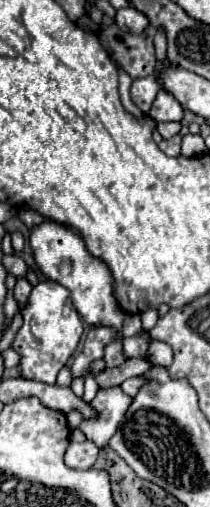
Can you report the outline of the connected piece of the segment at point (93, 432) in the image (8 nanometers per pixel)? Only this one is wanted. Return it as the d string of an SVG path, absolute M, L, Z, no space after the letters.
M100 416L96 420L82 420L82 424L78 426L88 440L92 440L98 448L104 448L108 444L108 438L116 432L116 428L112 430L112 424L108 418Z

